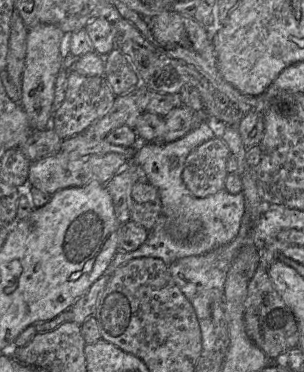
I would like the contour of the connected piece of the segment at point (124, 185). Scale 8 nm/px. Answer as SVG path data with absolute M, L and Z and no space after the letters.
M127 161L122 169L105 184L112 198L116 218L121 225L130 220L131 190L140 180L145 180L142 168L132 161Z

